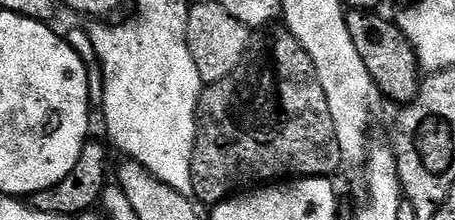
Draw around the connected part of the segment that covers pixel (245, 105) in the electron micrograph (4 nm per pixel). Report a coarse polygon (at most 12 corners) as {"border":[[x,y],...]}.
{"border":[[266,29],[202,89],[198,203],[342,169],[311,56]]}

